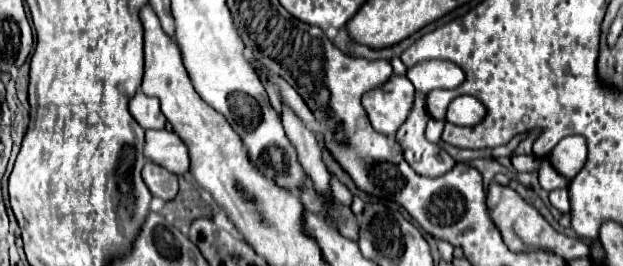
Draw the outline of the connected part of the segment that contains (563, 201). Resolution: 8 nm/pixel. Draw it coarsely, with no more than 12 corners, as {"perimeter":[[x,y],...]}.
{"perimeter":[[568,190],[550,192],[550,204],[560,212],[570,210]]}

